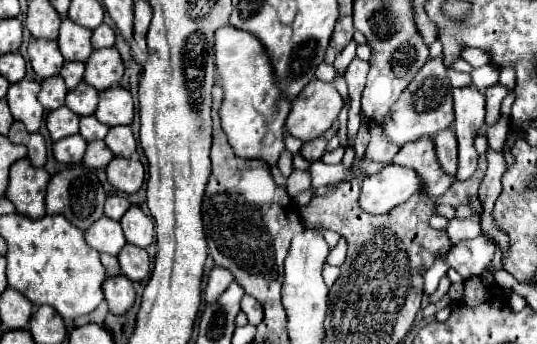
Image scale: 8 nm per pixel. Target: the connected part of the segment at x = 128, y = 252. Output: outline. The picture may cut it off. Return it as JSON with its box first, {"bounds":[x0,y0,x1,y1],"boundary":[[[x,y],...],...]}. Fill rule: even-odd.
{"bounds":[118,245,150,281],"boundary":[[[126,245],[118,253],[118,261],[120,261],[122,273],[132,281],[142,281],[150,273],[150,257],[146,249],[140,249],[136,245]]]}

